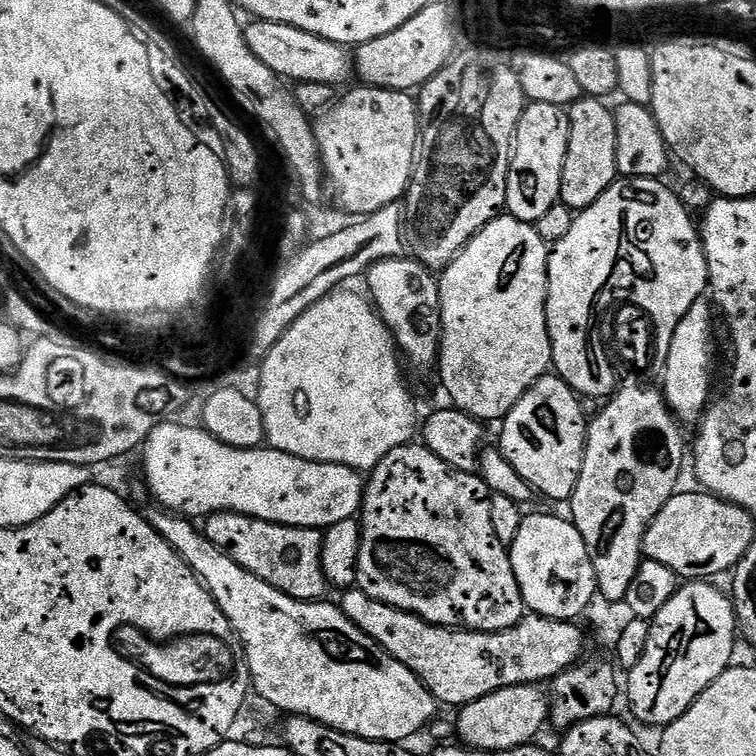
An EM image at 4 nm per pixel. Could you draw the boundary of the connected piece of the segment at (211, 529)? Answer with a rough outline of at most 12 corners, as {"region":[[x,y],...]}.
{"region":[[216,512],[202,531],[295,600],[325,599],[321,529]]}

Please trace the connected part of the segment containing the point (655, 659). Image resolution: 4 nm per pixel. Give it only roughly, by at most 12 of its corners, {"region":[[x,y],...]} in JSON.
{"region":[[677,587],[627,673],[632,712],[672,724],[733,663],[729,593]]}

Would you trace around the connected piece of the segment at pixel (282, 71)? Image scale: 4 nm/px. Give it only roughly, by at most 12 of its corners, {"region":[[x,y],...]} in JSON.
{"region":[[244,24],[246,46],[285,82],[340,86],[354,56],[294,26]]}

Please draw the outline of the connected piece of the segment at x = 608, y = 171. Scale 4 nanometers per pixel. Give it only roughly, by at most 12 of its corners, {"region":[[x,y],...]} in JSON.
{"region":[[569,104],[559,203],[588,208],[618,178],[614,111]]}

